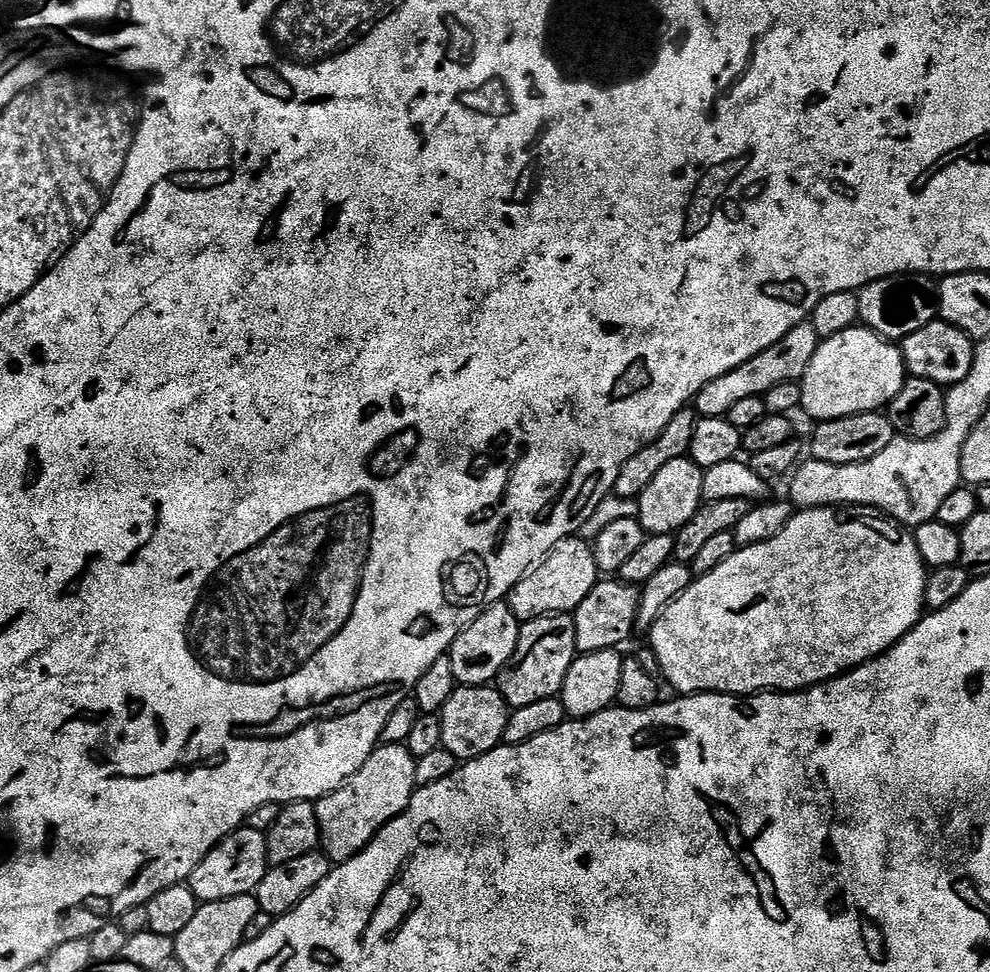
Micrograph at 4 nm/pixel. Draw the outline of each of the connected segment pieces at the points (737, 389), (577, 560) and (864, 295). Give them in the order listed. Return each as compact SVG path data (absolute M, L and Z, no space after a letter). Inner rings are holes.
M810 322L794 326L786 338L778 338L774 346L762 350L762 354L754 354L750 362L742 362L734 370L722 374L722 378L714 378L714 382L706 382L702 390L698 390L694 401L694 411L700 418L727 417L728 411L745 398L763 396L765 392L774 390L774 386L782 386L782 382L799 382L804 379L806 370L810 366L810 358L820 345L818 330Z
M579 535L567 536L562 542L558 542L558 546L554 546L554 550L550 550L550 554L545 560L540 561L523 580L515 584L511 592L508 593L506 602L521 622L533 620L539 616L572 614L582 602L582 598L586 598L586 594L590 594L590 590L594 590L600 575L600 567L596 565L596 559L592 553L592 544L580 539Z
M910 272L902 276L887 276L870 282L858 292L859 323L876 332L884 339L899 342L914 334L914 330L922 330L931 320L937 319L940 310L940 289L937 281L930 276L921 276L919 272Z

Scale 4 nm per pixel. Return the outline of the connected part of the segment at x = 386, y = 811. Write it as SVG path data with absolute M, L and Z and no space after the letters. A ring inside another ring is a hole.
M381 743L370 754L370 758L366 758L358 774L351 776L341 788L334 790L329 796L315 801L320 827L320 848L333 865L344 864L357 856L380 833L384 824L389 824L395 816L404 813L417 790L416 762L416 757L410 754L410 750L404 744Z

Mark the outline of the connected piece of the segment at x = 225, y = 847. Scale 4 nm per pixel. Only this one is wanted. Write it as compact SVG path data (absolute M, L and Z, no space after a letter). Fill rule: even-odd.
M241 826L210 849L206 858L198 862L192 871L190 887L197 901L225 900L235 896L247 896L255 893L258 882L268 872L268 838L265 833L247 826Z

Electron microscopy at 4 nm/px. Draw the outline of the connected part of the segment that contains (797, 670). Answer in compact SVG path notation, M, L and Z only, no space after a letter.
M833 506L831 508L805 508L797 511L790 522L774 538L758 546L740 548L722 566L710 570L710 574L693 579L692 585L680 595L658 618L650 633L650 646L658 654L663 679L673 684L680 694L720 692L723 696L751 696L757 692L799 692L816 684L825 684L835 676L873 660L875 656L890 651L896 643L925 615L926 582L929 569L922 554L918 554L915 535L905 525L878 514L874 508L859 506Z

